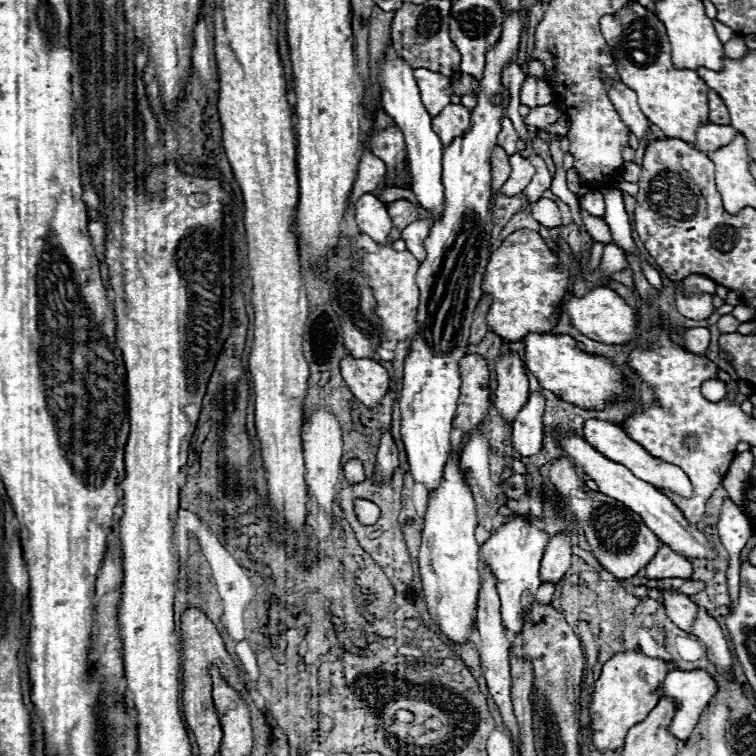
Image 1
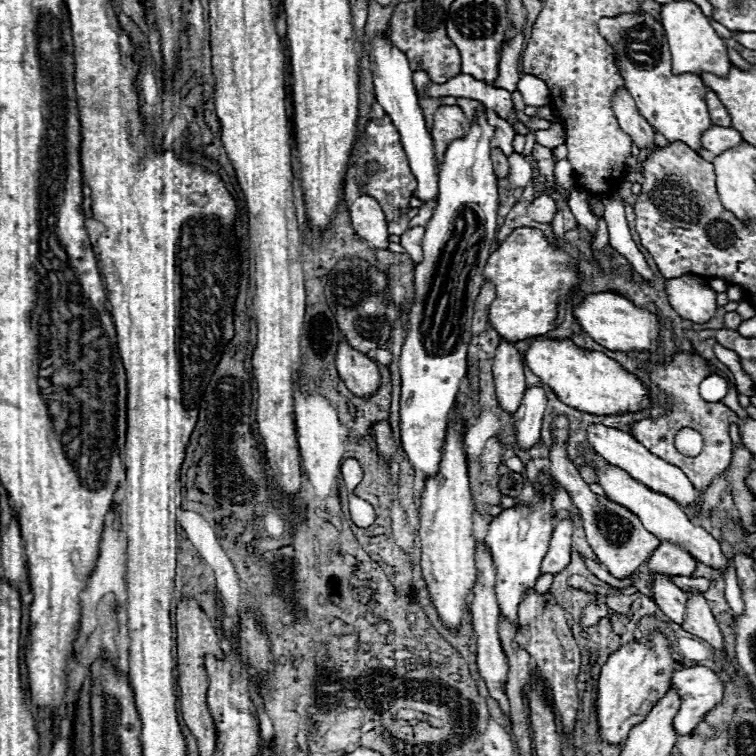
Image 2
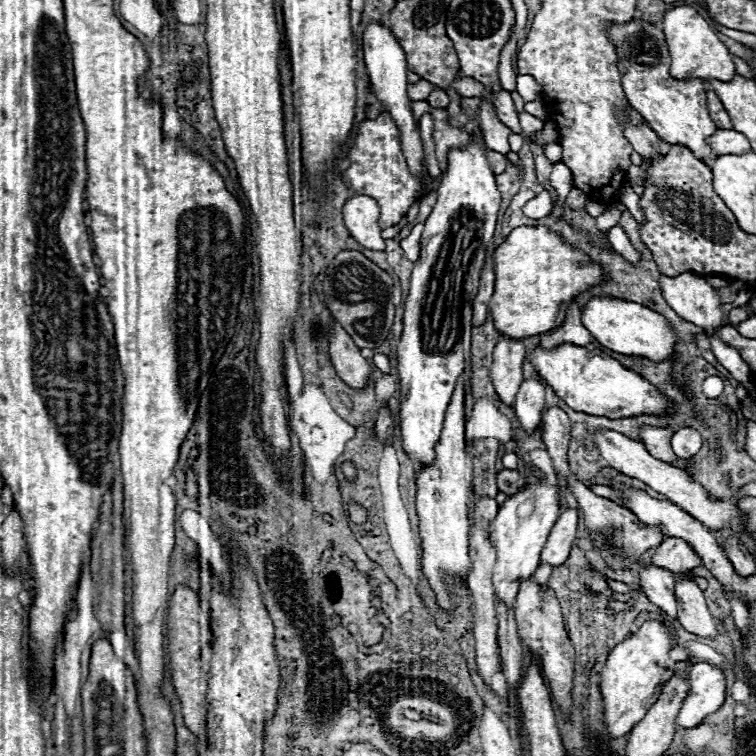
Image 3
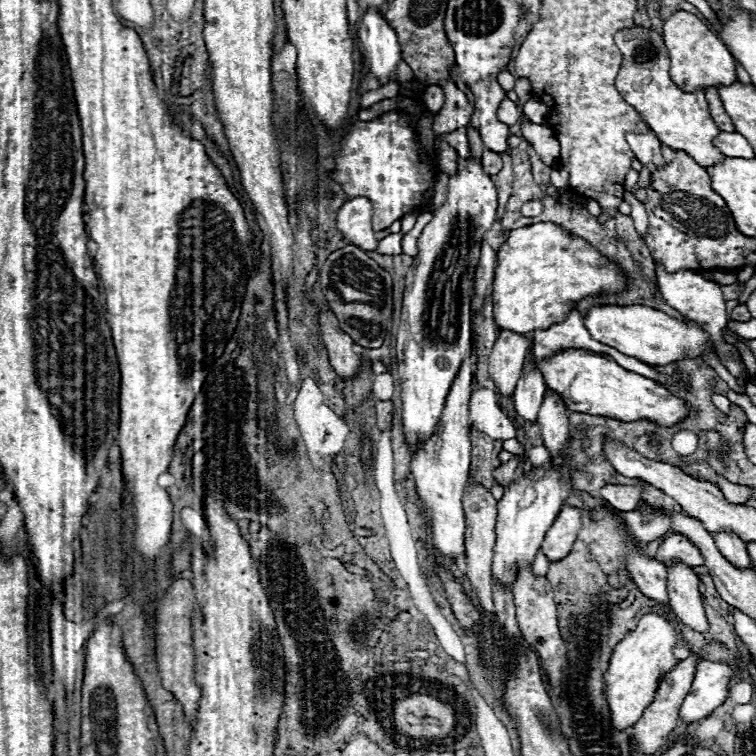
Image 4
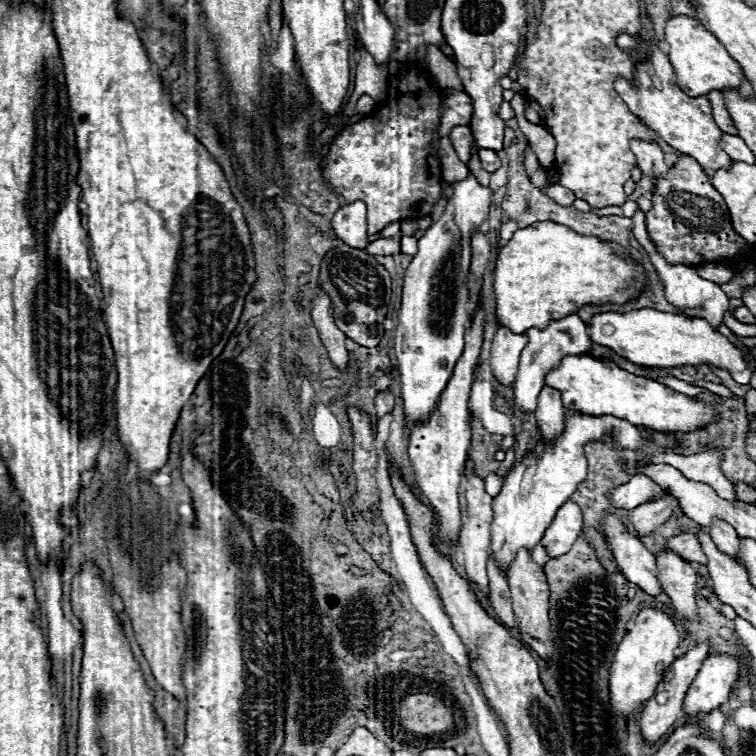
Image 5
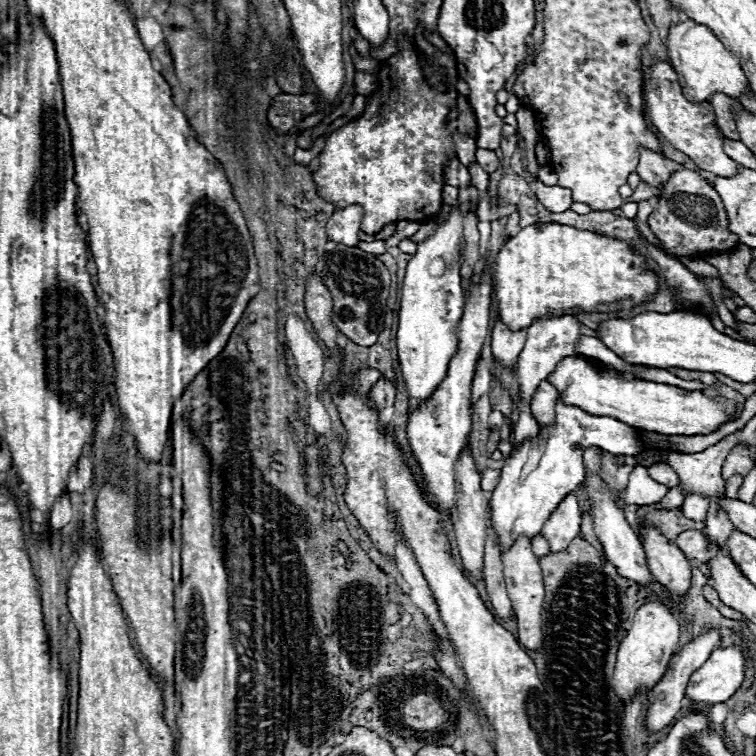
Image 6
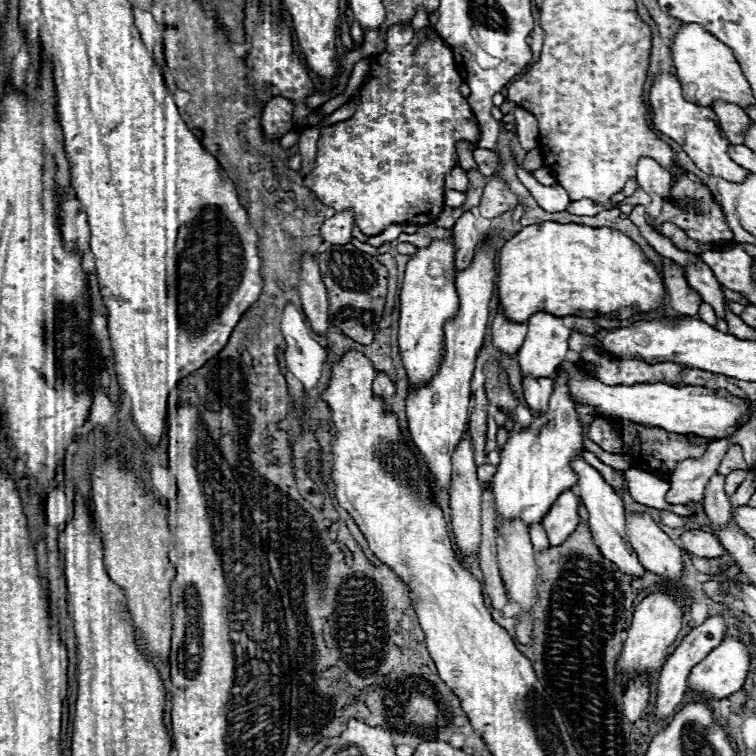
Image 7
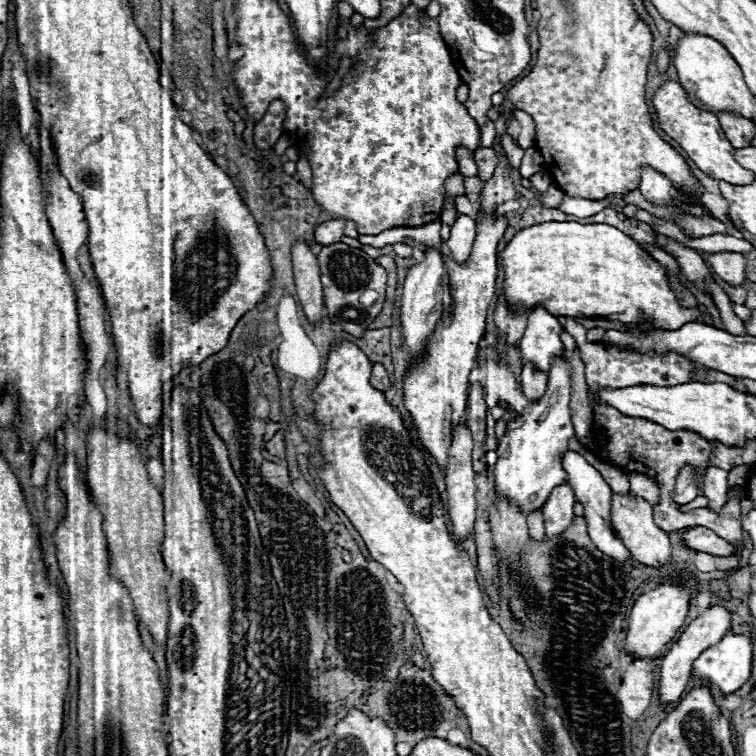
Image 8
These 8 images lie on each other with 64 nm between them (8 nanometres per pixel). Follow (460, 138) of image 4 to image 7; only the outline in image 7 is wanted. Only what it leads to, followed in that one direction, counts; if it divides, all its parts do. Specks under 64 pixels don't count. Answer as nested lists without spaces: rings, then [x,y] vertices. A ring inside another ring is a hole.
[[[460,140],[460,142],[456,144],[458,162],[460,162],[460,166],[462,166],[464,170],[472,170],[472,168],[476,168],[476,162],[474,162],[474,158],[472,158],[472,150],[474,150],[474,144],[470,144],[470,142]]]

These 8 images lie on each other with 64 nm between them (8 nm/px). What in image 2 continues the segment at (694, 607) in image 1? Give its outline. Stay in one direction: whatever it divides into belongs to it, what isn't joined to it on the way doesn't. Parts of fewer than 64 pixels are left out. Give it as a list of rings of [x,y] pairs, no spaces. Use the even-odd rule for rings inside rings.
[[[654,574],[652,576],[652,592],[654,592],[654,602],[662,608],[662,612],[676,624],[684,624],[686,616],[686,594],[668,580],[664,574]]]

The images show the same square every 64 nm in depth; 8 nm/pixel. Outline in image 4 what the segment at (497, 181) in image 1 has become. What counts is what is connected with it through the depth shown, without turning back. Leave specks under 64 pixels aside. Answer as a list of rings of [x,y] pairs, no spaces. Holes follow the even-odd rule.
[[[486,150],[482,154],[482,164],[488,174],[498,174],[502,170],[502,158],[500,158],[500,154],[496,154],[492,150]]]

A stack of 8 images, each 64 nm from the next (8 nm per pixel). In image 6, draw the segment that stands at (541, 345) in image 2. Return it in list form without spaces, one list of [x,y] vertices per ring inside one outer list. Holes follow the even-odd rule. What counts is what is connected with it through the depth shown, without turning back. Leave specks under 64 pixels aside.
[[[568,356],[564,358],[556,370],[548,376],[548,380],[560,392],[560,398],[568,406],[582,408],[588,414],[596,416],[612,416],[640,430],[652,430],[658,434],[710,434],[730,420],[734,406],[724,398],[708,398],[700,390],[682,390],[678,386],[668,386],[660,382],[648,382],[640,378],[626,380],[620,374],[610,374],[602,364],[586,358],[586,356]]]

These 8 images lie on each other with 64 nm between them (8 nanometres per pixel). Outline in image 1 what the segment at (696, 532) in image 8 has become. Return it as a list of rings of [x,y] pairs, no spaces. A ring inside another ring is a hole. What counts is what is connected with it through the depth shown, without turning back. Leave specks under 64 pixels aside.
[[[662,546],[652,562],[644,568],[644,578],[646,580],[662,580],[662,578],[688,578],[692,574],[692,564],[676,554],[672,548]]]

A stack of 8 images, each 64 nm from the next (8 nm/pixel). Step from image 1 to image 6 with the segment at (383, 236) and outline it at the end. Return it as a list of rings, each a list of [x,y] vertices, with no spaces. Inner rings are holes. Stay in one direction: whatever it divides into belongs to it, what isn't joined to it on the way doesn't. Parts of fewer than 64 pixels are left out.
[[[358,204],[336,210],[326,224],[328,238],[338,244],[358,246],[360,244],[360,238],[358,238],[360,222],[362,222],[362,208]]]

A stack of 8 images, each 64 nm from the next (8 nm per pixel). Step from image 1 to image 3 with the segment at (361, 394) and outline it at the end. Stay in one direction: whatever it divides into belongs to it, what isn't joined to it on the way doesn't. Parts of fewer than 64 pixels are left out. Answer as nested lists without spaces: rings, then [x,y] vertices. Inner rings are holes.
[[[338,324],[334,326],[330,336],[330,356],[338,376],[348,386],[352,386],[354,390],[362,390],[368,386],[368,380],[372,376],[372,366],[354,346],[352,338]]]

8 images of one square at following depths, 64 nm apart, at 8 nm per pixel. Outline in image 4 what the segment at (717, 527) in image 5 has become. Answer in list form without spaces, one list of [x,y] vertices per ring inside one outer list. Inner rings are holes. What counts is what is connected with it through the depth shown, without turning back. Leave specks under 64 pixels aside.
[[[716,532],[714,542],[718,550],[736,566],[736,568],[752,568],[752,560],[748,558],[746,542],[740,540],[734,532]]]

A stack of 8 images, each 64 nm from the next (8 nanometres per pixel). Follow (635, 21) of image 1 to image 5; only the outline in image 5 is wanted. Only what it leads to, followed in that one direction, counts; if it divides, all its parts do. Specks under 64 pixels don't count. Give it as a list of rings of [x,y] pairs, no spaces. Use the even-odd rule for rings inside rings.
[[[620,34],[616,38],[616,42],[624,52],[630,54],[630,58],[634,62],[632,80],[628,82],[626,78],[620,76],[614,82],[616,92],[624,98],[624,102],[630,106],[630,110],[644,124],[648,124],[652,130],[656,130],[666,144],[676,148],[680,154],[686,154],[686,156],[692,156],[694,160],[698,160],[698,164],[704,170],[728,168],[730,158],[718,146],[722,132],[718,130],[718,126],[712,120],[708,98],[706,96],[692,98],[678,88],[670,60],[654,40],[646,40],[642,34],[640,36]]]

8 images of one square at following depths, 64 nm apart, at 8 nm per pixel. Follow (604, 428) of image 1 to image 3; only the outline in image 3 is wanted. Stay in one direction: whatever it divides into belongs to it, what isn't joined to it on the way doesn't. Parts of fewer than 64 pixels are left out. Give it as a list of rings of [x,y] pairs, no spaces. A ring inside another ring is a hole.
[[[596,430],[594,436],[592,436],[600,456],[606,460],[608,466],[616,468],[618,472],[630,476],[630,478],[636,478],[636,480],[642,480],[644,484],[648,484],[650,488],[654,488],[656,492],[664,494],[670,502],[678,504],[684,512],[688,512],[692,518],[700,520],[704,526],[708,526],[710,530],[718,530],[718,528],[734,528],[734,530],[742,530],[744,528],[744,514],[730,502],[724,502],[724,500],[712,500],[706,490],[694,482],[686,470],[682,468],[676,468],[672,464],[666,464],[666,462],[660,462],[658,458],[650,456],[648,450],[644,448],[642,442],[636,442],[620,432],[614,432],[614,430]]]

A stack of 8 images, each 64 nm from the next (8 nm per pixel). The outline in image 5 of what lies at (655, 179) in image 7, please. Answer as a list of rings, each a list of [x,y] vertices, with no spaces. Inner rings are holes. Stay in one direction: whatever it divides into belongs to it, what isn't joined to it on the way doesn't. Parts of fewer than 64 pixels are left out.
[[[636,138],[636,140],[630,142],[630,146],[632,146],[632,152],[638,158],[638,166],[640,166],[642,174],[650,176],[652,180],[666,174],[668,166],[664,162],[664,152],[660,150],[660,146],[654,140],[644,142],[644,140]]]

